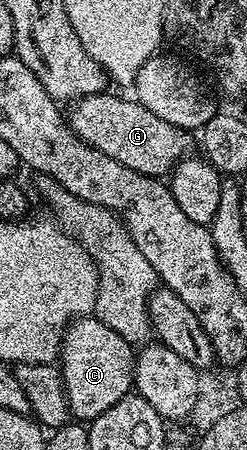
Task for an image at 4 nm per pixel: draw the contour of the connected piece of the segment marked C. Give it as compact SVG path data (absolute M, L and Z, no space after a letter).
M96 316L77 317L64 331L64 340L60 342L58 368L64 377L64 390L68 396L69 414L77 422L90 423L102 411L110 411L118 399L129 396L133 392L134 382L132 371L135 365L133 346L118 331L110 331L106 323L99 321Z

